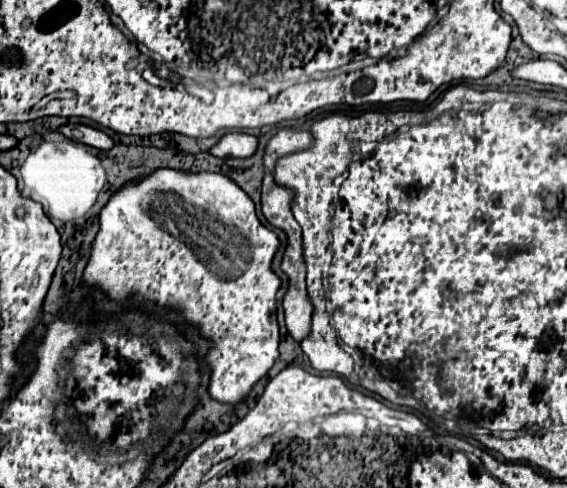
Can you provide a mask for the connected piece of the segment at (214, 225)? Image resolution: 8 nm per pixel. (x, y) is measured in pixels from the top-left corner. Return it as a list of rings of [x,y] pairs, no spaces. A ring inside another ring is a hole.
[[[157,168],[141,180],[125,182],[101,210],[99,232],[91,244],[83,282],[101,288],[103,294],[115,302],[137,306],[145,300],[153,300],[175,306],[181,316],[197,326],[201,336],[211,342],[211,350],[205,354],[205,364],[211,372],[207,388],[211,398],[227,406],[237,406],[251,396],[253,386],[279,358],[281,336],[275,308],[281,278],[273,272],[273,258],[279,246],[279,236],[259,222],[249,194],[245,194],[229,176],[217,172]],[[185,246],[197,260],[185,260]]]

